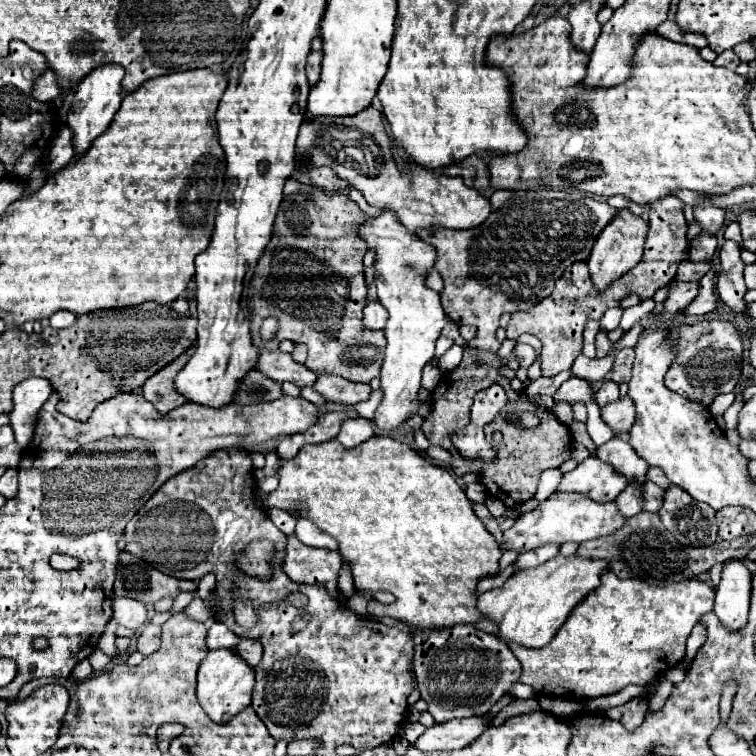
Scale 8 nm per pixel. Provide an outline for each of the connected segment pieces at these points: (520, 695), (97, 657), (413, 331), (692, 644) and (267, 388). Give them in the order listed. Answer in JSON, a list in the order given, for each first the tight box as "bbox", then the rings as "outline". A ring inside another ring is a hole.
[{"bbox":[508,682,536,699],"outline":[[[519,682],[515,683],[508,693],[517,699],[530,699],[536,695],[534,689],[531,686]]]},{"bbox":[88,648,111,672],"outline":[[[96,648],[96,650],[94,650],[94,654],[92,654],[88,660],[90,660],[90,664],[92,664],[92,670],[94,670],[94,672],[102,672],[102,670],[106,670],[106,666],[110,663],[111,658]]]},{"bbox":[360,210,446,432],"outline":[[[382,210],[382,214],[374,220],[366,220],[364,228],[360,228],[360,236],[364,236],[366,244],[376,250],[374,268],[378,300],[390,314],[384,326],[386,352],[380,372],[380,390],[384,396],[374,412],[374,422],[378,430],[392,432],[418,414],[422,404],[418,398],[422,368],[434,358],[434,344],[446,326],[440,296],[424,286],[424,274],[434,266],[436,250],[404,228],[404,224],[400,224],[388,210]]]},{"bbox":[684,624,706,662],"outline":[[[698,624],[692,634],[688,636],[688,646],[686,646],[686,658],[684,662],[690,662],[696,656],[696,650],[706,642],[706,628],[702,624]]]},{"bbox":[234,370,282,404],"outline":[[[252,370],[240,382],[240,390],[236,394],[236,402],[234,404],[260,404],[260,402],[276,400],[278,396],[282,396],[280,384],[270,380],[270,378],[266,378],[262,372]],[[246,394],[248,394],[248,398],[246,398]]]}]

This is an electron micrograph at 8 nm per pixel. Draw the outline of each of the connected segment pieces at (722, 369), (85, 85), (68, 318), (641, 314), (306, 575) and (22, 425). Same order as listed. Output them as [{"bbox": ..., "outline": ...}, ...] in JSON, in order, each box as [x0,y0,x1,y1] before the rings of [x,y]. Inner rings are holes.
[{"bbox":[666,320,742,406],"outline":[[[704,320],[692,326],[680,326],[678,338],[668,338],[670,344],[676,344],[676,358],[666,374],[666,388],[672,392],[710,406],[714,396],[732,392],[740,378],[742,366],[742,342],[734,324],[724,320]]]},{"bbox":[68,64,124,156],"outline":[[[102,64],[96,70],[92,70],[76,88],[72,106],[68,110],[68,128],[72,130],[72,144],[76,156],[82,156],[92,146],[94,138],[98,138],[112,122],[114,114],[118,112],[118,106],[122,102],[122,88],[120,80],[124,78],[124,70],[118,64]]]},{"bbox":[50,312,76,328],"outline":[[[56,312],[54,316],[50,316],[50,326],[60,326],[60,328],[64,328],[64,326],[70,326],[70,324],[74,324],[76,320],[74,320],[76,316],[72,314],[72,312]]]},{"bbox":[620,298,655,331],"outline":[[[648,298],[641,301],[638,305],[624,309],[620,326],[624,331],[628,331],[632,325],[644,318],[646,318],[653,308],[655,307],[655,302],[653,299]]]},{"bbox":[284,536,342,592],"outline":[[[288,536],[284,572],[296,584],[324,584],[328,592],[336,592],[338,570],[342,568],[342,556],[338,550],[304,548],[294,536]]]},{"bbox":[10,378,52,448],"outline":[[[44,378],[22,380],[12,390],[14,410],[10,412],[10,428],[20,448],[26,448],[26,444],[32,440],[36,414],[50,394],[52,394],[52,386]]]}]

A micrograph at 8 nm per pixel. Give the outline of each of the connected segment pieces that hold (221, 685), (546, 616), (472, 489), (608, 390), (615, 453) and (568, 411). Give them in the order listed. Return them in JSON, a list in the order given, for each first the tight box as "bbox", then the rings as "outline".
[{"bbox":[196,648,254,724],"outline":[[[226,648],[210,650],[206,654],[206,658],[202,660],[200,668],[198,668],[196,696],[198,696],[198,702],[204,708],[204,712],[216,724],[226,724],[232,716],[236,716],[246,706],[250,706],[252,688],[254,688],[254,672],[252,672],[252,668],[232,650],[226,650]]]},{"bbox":[478,554,608,648],"outline":[[[556,554],[552,560],[536,566],[536,568],[526,568],[516,572],[514,576],[510,576],[500,588],[488,590],[484,594],[478,596],[478,606],[480,612],[486,614],[490,620],[494,620],[500,626],[498,636],[506,642],[518,642],[526,648],[542,648],[546,646],[554,634],[560,630],[560,626],[566,622],[566,618],[570,616],[570,612],[592,592],[600,586],[600,576],[608,570],[608,560],[600,560],[600,558],[584,558],[578,554],[572,556],[562,556]]]},{"bbox":[465,482,485,502],"outline":[[[476,482],[468,484],[465,493],[472,502],[483,502],[485,489],[480,483]]]},{"bbox":[596,380,620,408],"outline":[[[604,380],[602,386],[600,386],[600,390],[596,392],[596,402],[598,402],[598,406],[602,408],[602,406],[614,402],[618,396],[620,396],[620,394],[618,394],[618,384],[614,384],[612,380]]]},{"bbox":[596,436,648,478],"outline":[[[614,436],[606,444],[598,446],[596,456],[608,464],[612,464],[620,474],[626,478],[632,476],[646,476],[648,464],[636,454],[636,450],[628,444],[628,440],[620,440],[620,436]]]},{"bbox":[552,402,572,426],"outline":[[[556,402],[556,404],[552,406],[552,412],[556,414],[556,418],[558,418],[562,424],[566,424],[566,426],[572,424],[572,408],[570,408],[570,404],[566,404],[566,402]]]}]

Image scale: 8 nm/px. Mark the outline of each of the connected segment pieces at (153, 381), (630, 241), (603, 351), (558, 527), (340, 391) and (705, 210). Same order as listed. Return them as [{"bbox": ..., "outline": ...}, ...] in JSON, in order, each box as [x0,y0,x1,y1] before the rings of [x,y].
[{"bbox":[142,346,194,414],"outline":[[[194,346],[188,348],[182,356],[178,356],[172,364],[168,364],[166,368],[162,368],[160,372],[156,372],[152,378],[146,380],[146,384],[142,386],[142,396],[154,404],[154,408],[160,414],[168,414],[170,410],[182,406],[186,400],[184,396],[176,396],[172,392],[172,380],[174,376],[184,368],[184,364],[188,362],[188,358],[194,354]]]},{"bbox":[586,210,648,292],"outline":[[[618,210],[618,212],[620,212],[620,216],[616,216],[616,220],[612,224],[608,224],[608,228],[604,228],[604,232],[600,234],[600,240],[596,240],[592,254],[586,262],[596,292],[604,292],[612,282],[616,282],[628,270],[632,270],[642,258],[644,236],[648,234],[648,222],[626,210]]]},{"bbox":[596,328,610,356],"outline":[[[600,328],[600,332],[596,334],[596,356],[606,356],[608,354],[608,350],[610,350],[610,340],[608,340],[608,336],[606,336],[606,330],[602,330]]]},{"bbox":[502,492,626,552],"outline":[[[556,492],[548,500],[544,500],[536,510],[524,512],[516,518],[516,524],[508,532],[504,532],[502,548],[528,552],[548,542],[586,542],[620,530],[624,522],[626,518],[620,514],[616,502],[598,504],[580,492]]]},{"bbox":[314,376,370,404],"outline":[[[318,376],[314,390],[320,392],[330,402],[338,404],[358,404],[370,396],[370,384],[356,384],[340,376]]]},{"bbox":[694,200,726,232],"outline":[[[708,200],[700,202],[698,206],[694,206],[694,218],[700,222],[700,226],[702,226],[704,230],[718,232],[718,230],[722,228],[724,216],[726,216],[726,210],[714,206],[714,204],[708,202]]]}]

